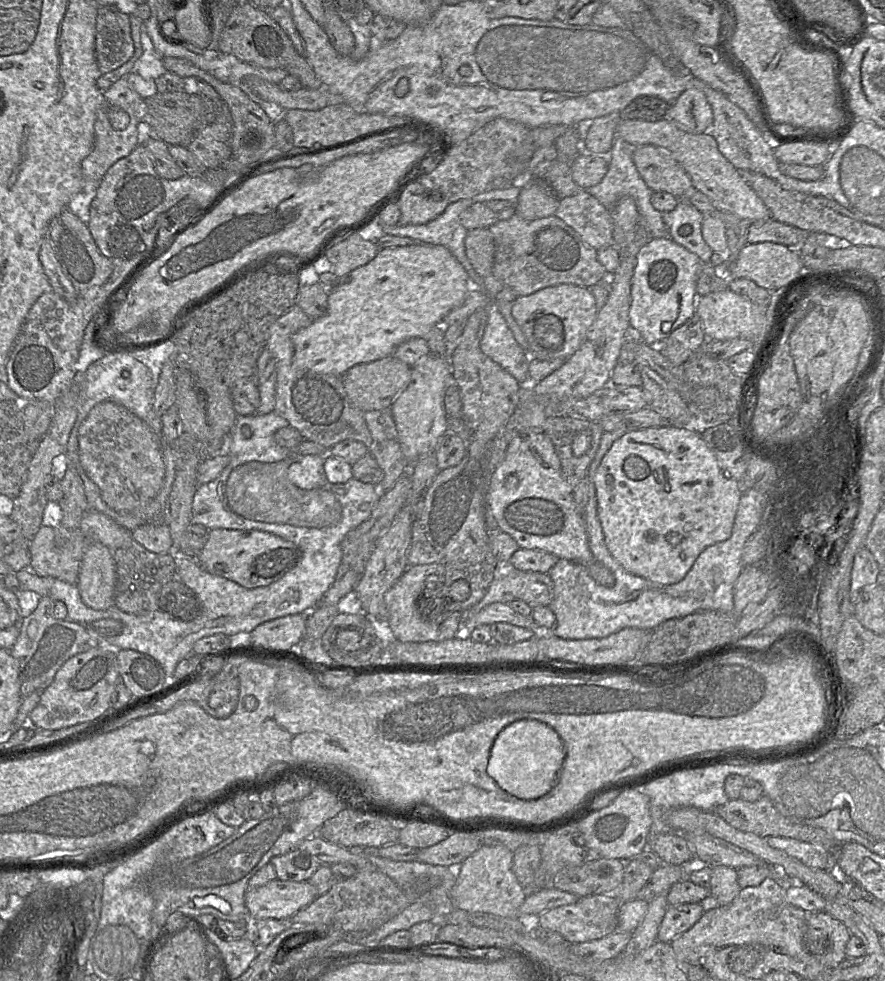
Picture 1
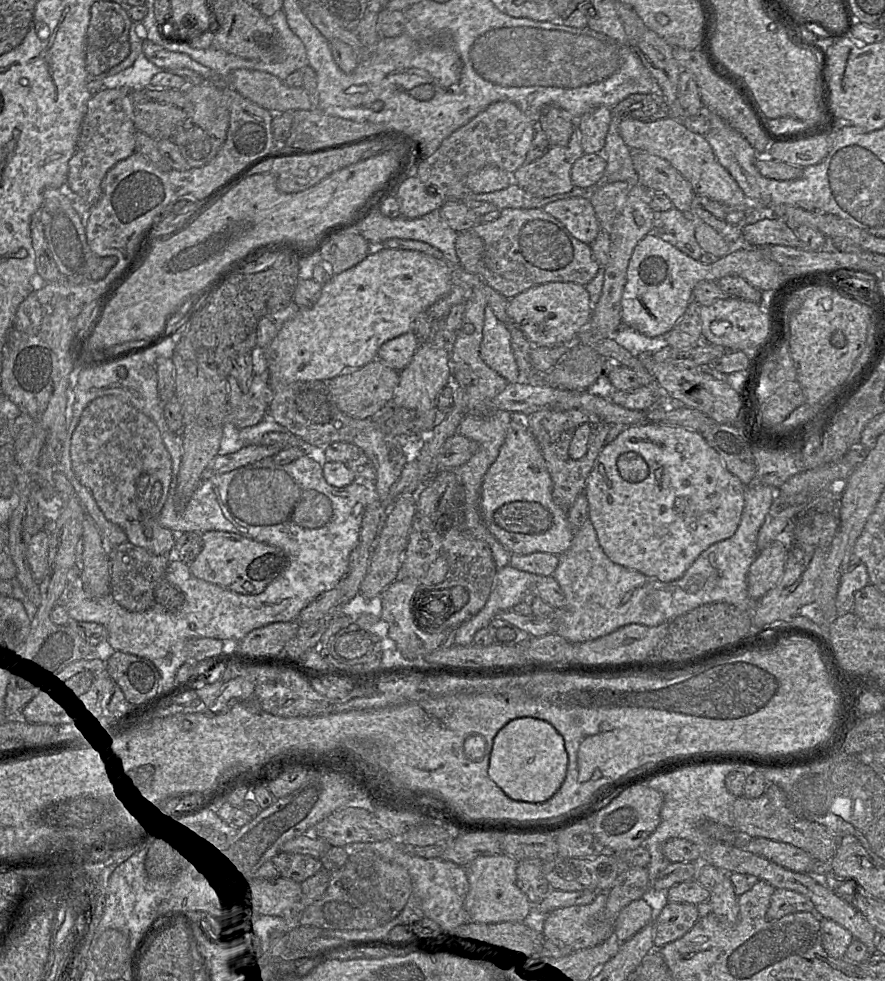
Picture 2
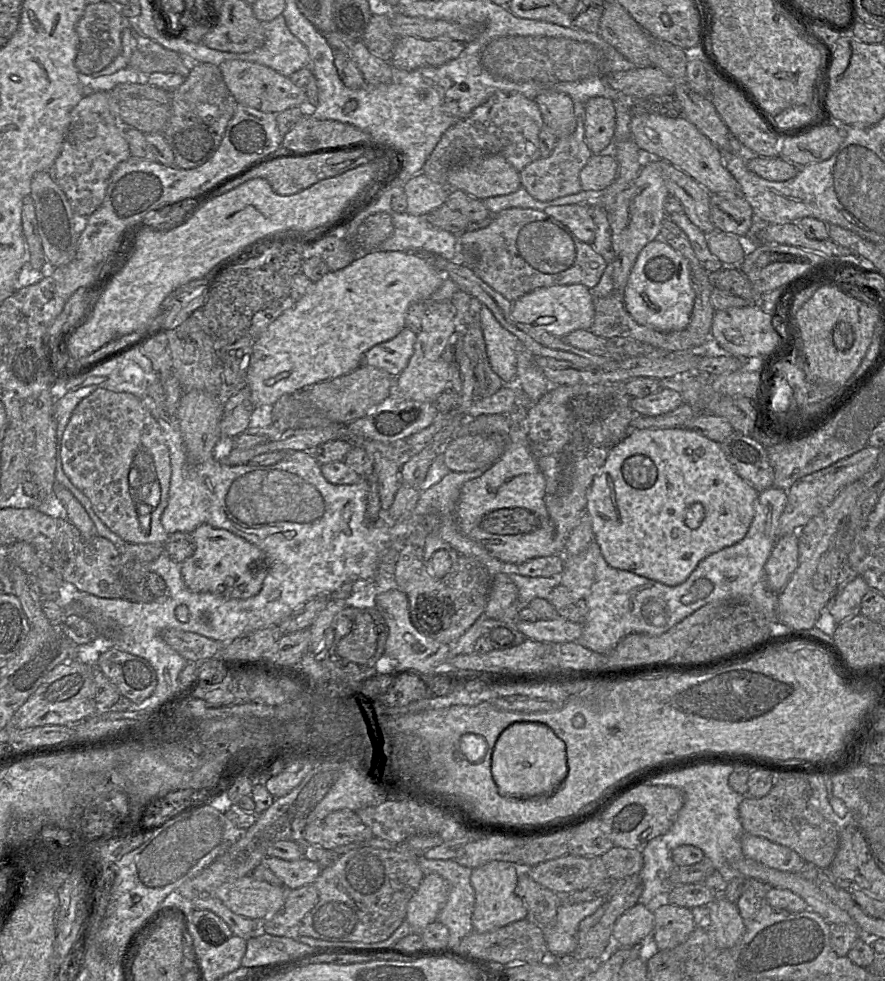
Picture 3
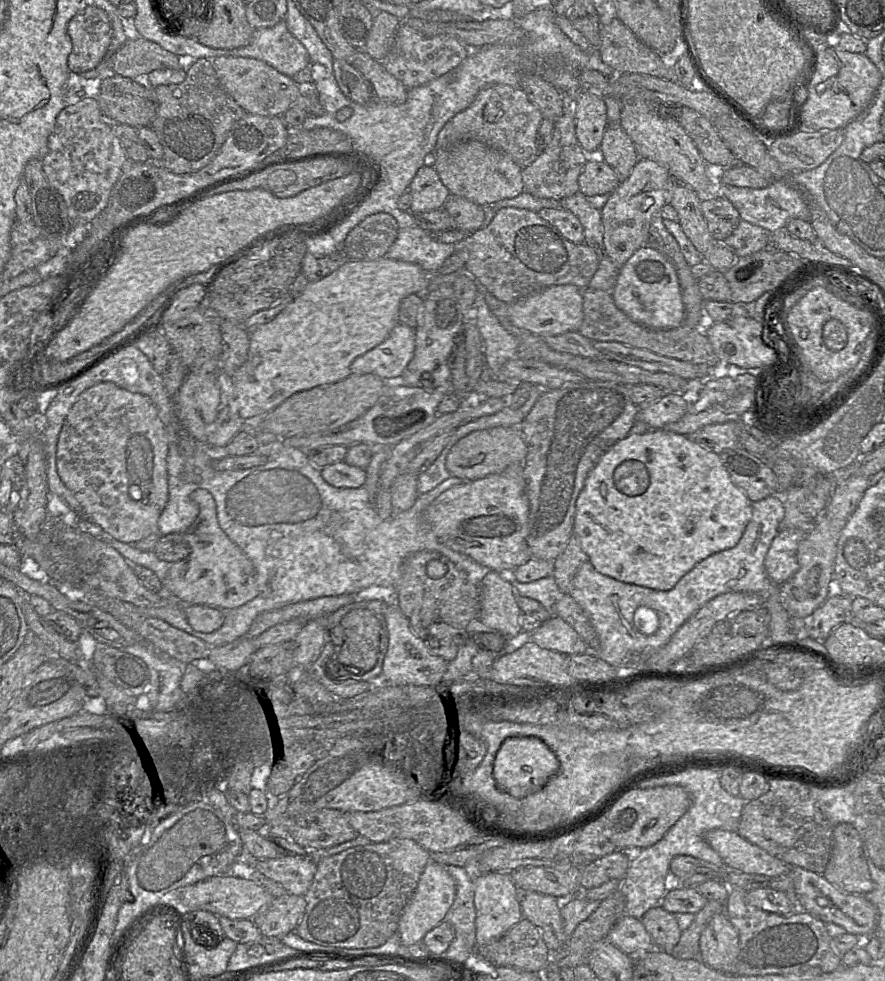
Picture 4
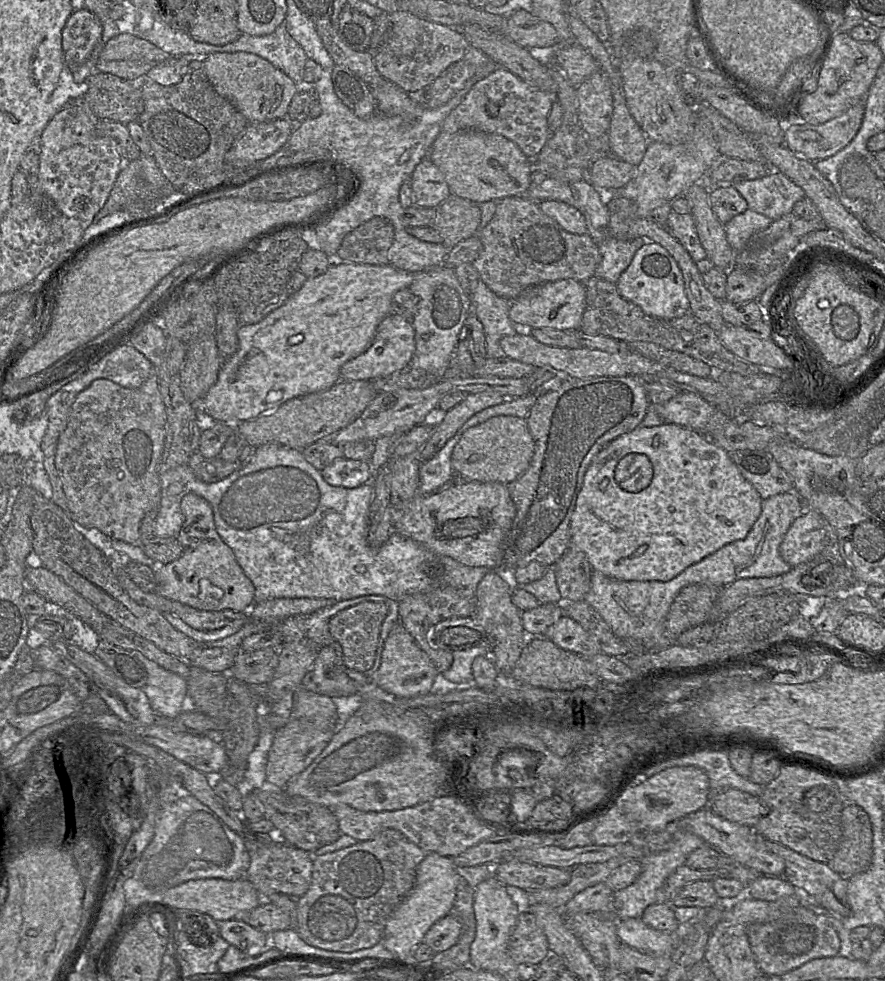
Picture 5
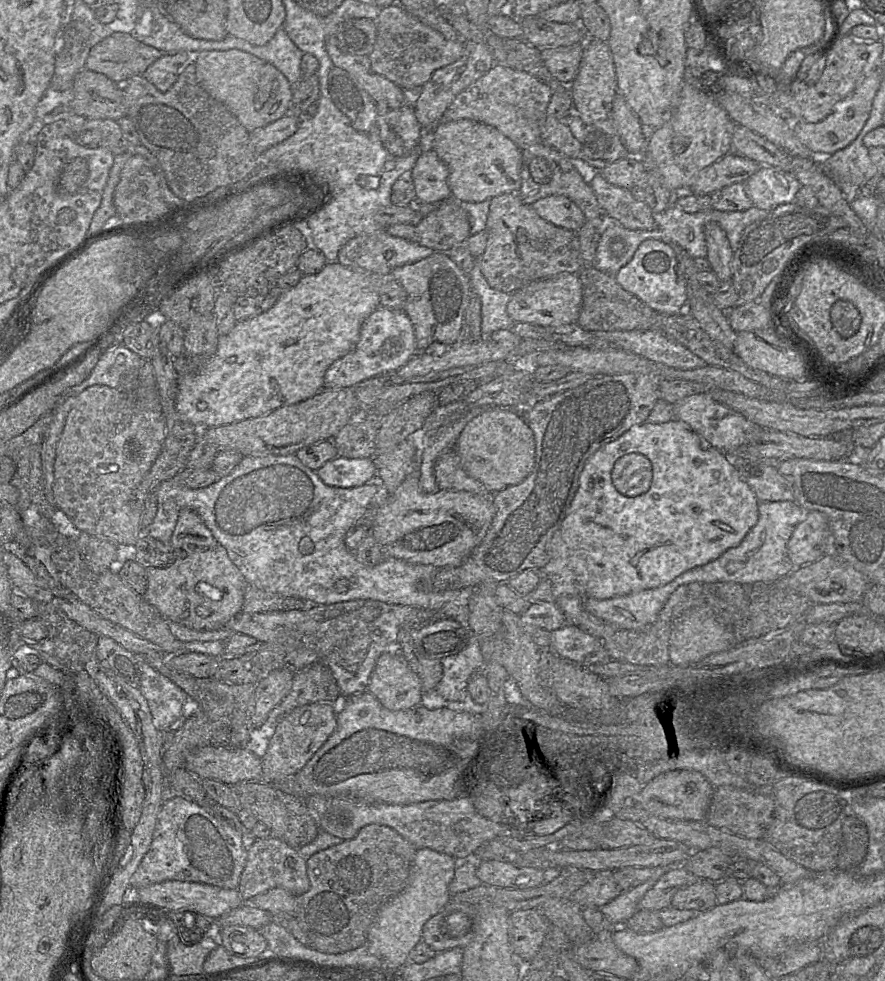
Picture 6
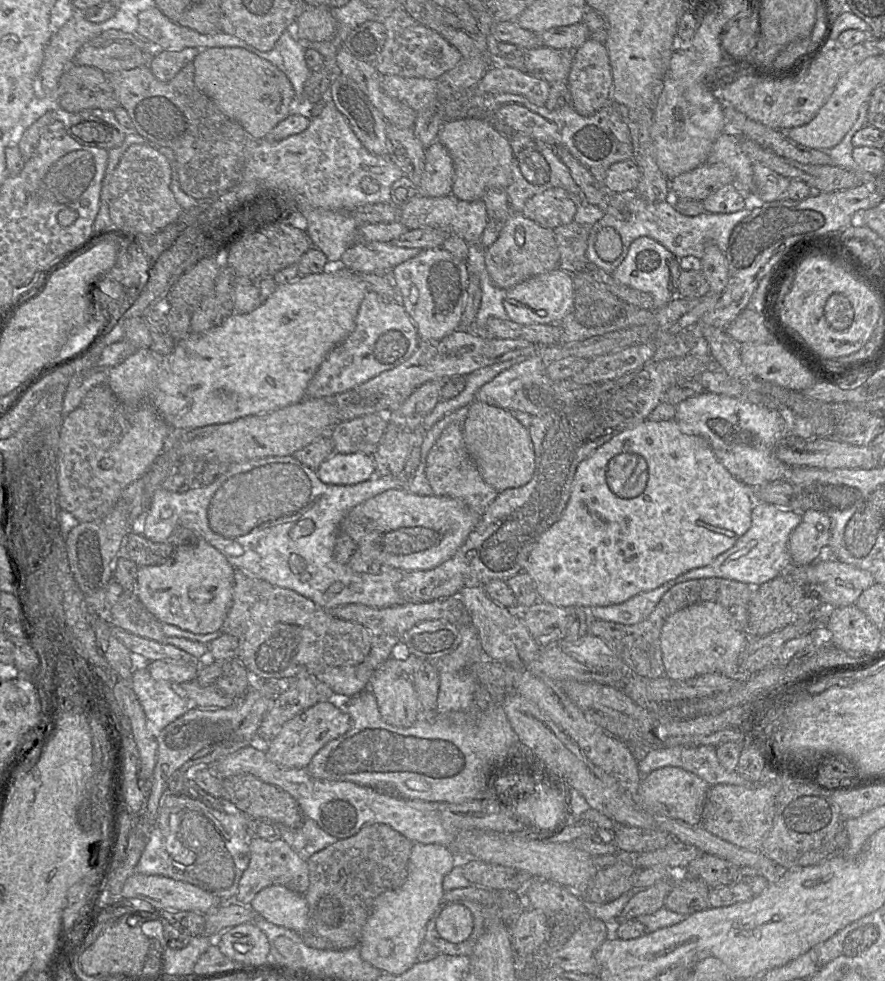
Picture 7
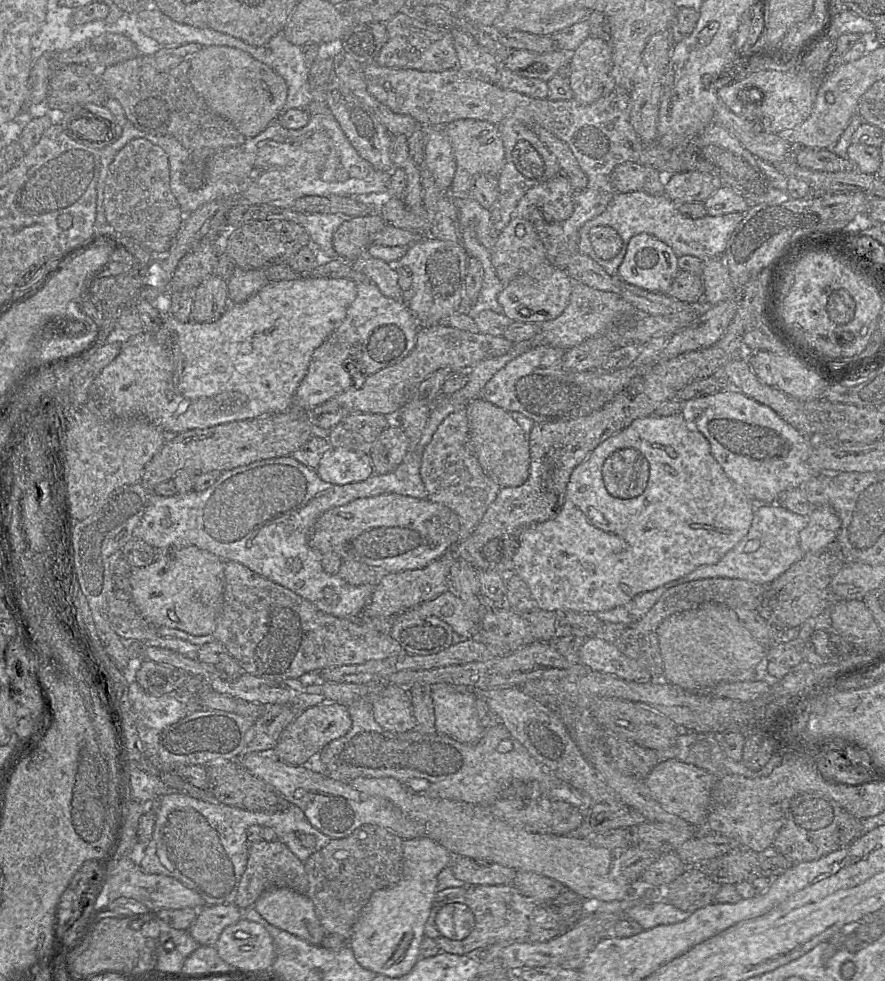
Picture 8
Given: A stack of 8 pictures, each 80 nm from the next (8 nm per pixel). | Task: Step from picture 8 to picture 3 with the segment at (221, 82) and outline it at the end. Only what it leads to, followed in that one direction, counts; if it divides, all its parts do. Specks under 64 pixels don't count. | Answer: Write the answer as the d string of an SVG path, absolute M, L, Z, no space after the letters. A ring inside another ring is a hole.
M228 60L218 66L224 82L237 103L273 114L281 113L291 107L299 107L306 103L304 88L294 85L289 77L275 70L249 61Z

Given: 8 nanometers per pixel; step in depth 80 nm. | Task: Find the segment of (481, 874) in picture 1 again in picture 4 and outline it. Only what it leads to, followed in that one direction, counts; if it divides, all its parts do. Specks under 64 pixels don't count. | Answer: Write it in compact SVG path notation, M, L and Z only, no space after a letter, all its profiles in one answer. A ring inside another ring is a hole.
M489 872L473 880L476 909L476 946L485 945L502 936L523 917L518 897L518 888L510 872Z

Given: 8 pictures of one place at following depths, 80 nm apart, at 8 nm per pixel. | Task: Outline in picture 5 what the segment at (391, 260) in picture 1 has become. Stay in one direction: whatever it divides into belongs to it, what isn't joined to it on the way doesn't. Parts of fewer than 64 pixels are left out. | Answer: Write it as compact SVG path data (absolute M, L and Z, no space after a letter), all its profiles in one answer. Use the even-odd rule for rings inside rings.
M332 264L324 274L308 278L284 305L260 322L241 324L237 332L236 353L223 361L216 383L205 396L191 403L200 429L216 421L240 423L256 418L265 411L274 413L290 399L331 388L341 380L341 366L365 352L371 345L378 324L391 313L394 293L408 288L412 280L412 273L391 265Z

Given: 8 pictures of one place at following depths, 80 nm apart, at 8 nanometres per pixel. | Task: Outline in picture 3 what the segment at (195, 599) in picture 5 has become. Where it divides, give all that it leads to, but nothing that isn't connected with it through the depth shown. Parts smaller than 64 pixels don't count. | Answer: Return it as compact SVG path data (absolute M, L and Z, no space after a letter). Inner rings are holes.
M208 524L198 526L192 533L195 551L181 563L181 575L193 592L210 592L227 599L248 599L257 595L269 571L265 553L247 540Z

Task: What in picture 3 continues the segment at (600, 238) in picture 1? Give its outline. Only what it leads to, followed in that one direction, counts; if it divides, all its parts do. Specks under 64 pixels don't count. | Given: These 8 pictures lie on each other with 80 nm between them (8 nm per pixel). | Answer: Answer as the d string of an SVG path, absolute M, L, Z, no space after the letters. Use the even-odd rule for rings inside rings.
M570 204L545 208L547 215L565 225L580 241L592 244L595 238L595 224L587 204Z

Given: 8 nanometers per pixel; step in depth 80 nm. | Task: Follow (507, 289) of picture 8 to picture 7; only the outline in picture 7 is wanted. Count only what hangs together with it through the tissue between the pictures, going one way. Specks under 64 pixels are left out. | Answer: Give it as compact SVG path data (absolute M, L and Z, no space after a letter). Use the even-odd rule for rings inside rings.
M555 269L533 276L507 291L503 306L509 319L522 326L531 324L559 324L569 313L574 312L573 275Z

